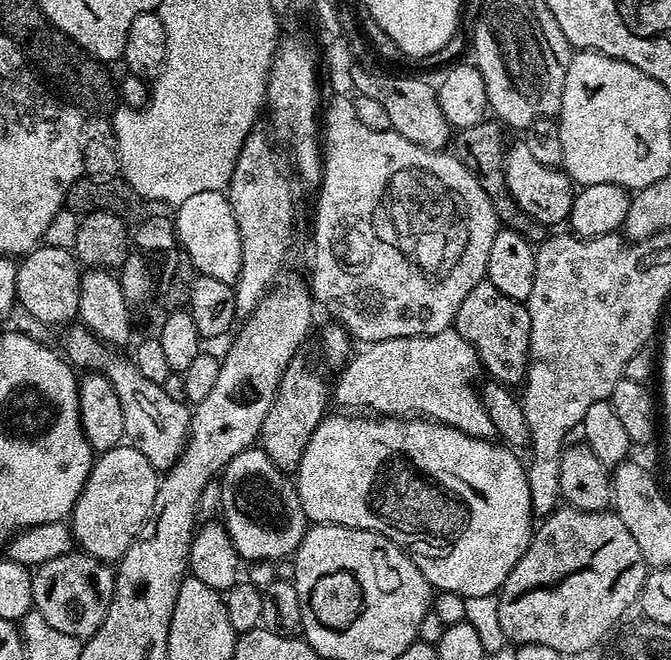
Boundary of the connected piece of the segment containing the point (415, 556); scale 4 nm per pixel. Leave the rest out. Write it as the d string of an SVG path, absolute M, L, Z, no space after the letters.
M372 414L332 415L325 415L318 430L314 430L314 434L310 434L310 442L306 442L302 462L294 473L298 498L302 502L302 510L309 521L312 524L337 524L347 528L361 528L390 538L390 542L394 542L408 553L409 558L416 563L418 570L422 570L422 574L437 593L453 592L465 598L499 593L510 570L514 570L514 566L518 566L518 558L522 558L522 554L526 554L526 546L532 541L534 531L528 470L525 461L520 461L516 457L519 455L503 443L471 436L448 424L438 424L435 420Z

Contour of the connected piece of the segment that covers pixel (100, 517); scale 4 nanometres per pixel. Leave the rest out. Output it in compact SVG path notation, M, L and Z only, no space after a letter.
M131 446L111 448L109 452L99 453L86 478L82 494L72 507L70 527L73 541L78 545L79 551L96 560L119 561L120 557L126 554L130 542L134 542L138 530L142 530L142 526L154 506L154 494L158 494L159 485L158 470L154 466L150 466L150 462L146 462L146 458L142 458L142 454L138 454L138 450L134 450Z

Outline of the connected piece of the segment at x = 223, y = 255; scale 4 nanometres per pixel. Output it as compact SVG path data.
M207 192L193 194L186 202L178 205L174 212L176 238L183 255L192 263L193 269L199 275L218 278L218 282L235 285L242 270L242 238L238 234L238 222L234 222L234 210L224 192Z

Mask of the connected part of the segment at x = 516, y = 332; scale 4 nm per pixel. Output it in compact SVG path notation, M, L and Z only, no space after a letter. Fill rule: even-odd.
M481 280L470 294L466 294L462 306L454 321L454 331L462 334L470 346L474 346L480 367L491 379L509 386L524 383L524 374L528 371L528 347L530 346L530 314L521 301L506 298L498 286L487 280Z

